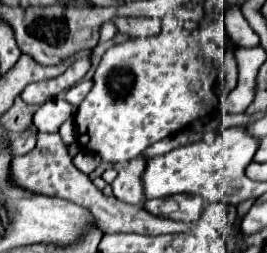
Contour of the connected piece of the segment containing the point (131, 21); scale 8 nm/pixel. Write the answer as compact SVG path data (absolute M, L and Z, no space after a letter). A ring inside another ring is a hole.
M120 16L114 18L114 24L118 26L120 32L138 38L138 36L154 36L160 32L160 18L130 18L130 16Z

